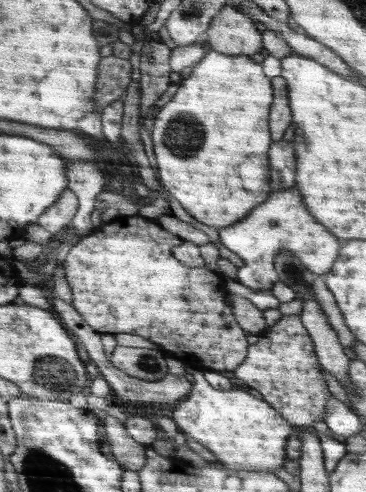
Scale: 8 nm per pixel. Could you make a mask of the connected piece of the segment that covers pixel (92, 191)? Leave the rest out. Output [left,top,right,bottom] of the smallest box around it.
[67,161,107,237]

